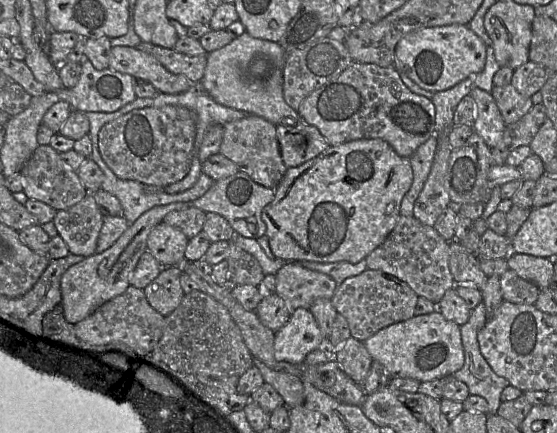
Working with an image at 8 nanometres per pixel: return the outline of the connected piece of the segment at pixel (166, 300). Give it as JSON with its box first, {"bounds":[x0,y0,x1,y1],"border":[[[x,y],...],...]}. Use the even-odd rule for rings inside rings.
{"bounds":[144,266,185,316],"border":[[[182,266],[163,268],[144,288],[149,304],[163,316],[173,312],[184,298],[185,293],[180,285],[182,273]]]}

